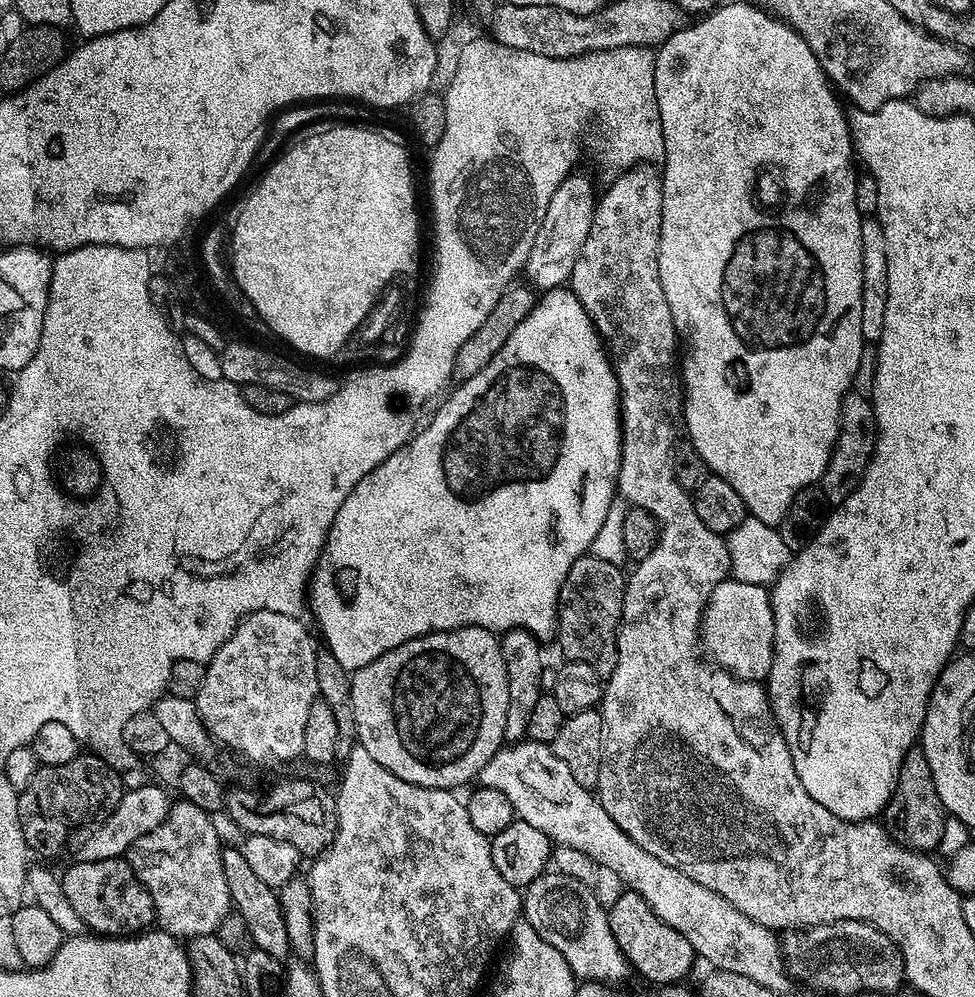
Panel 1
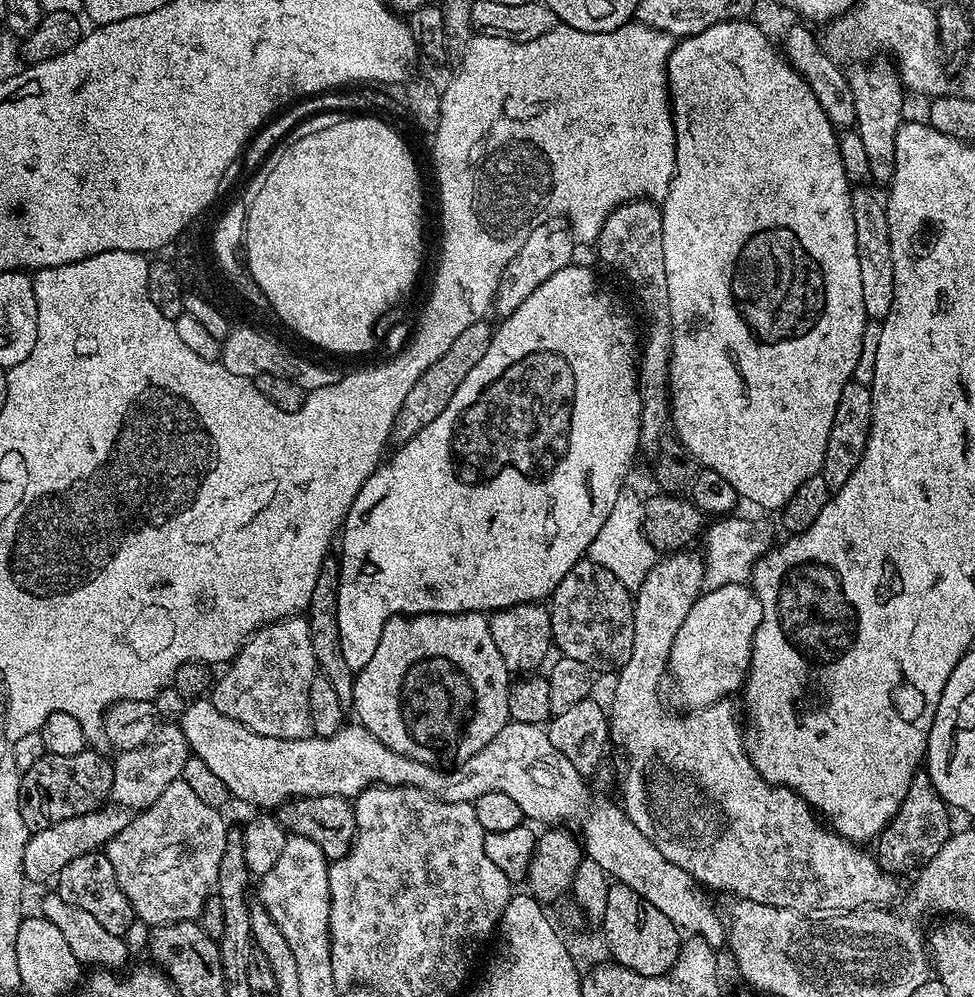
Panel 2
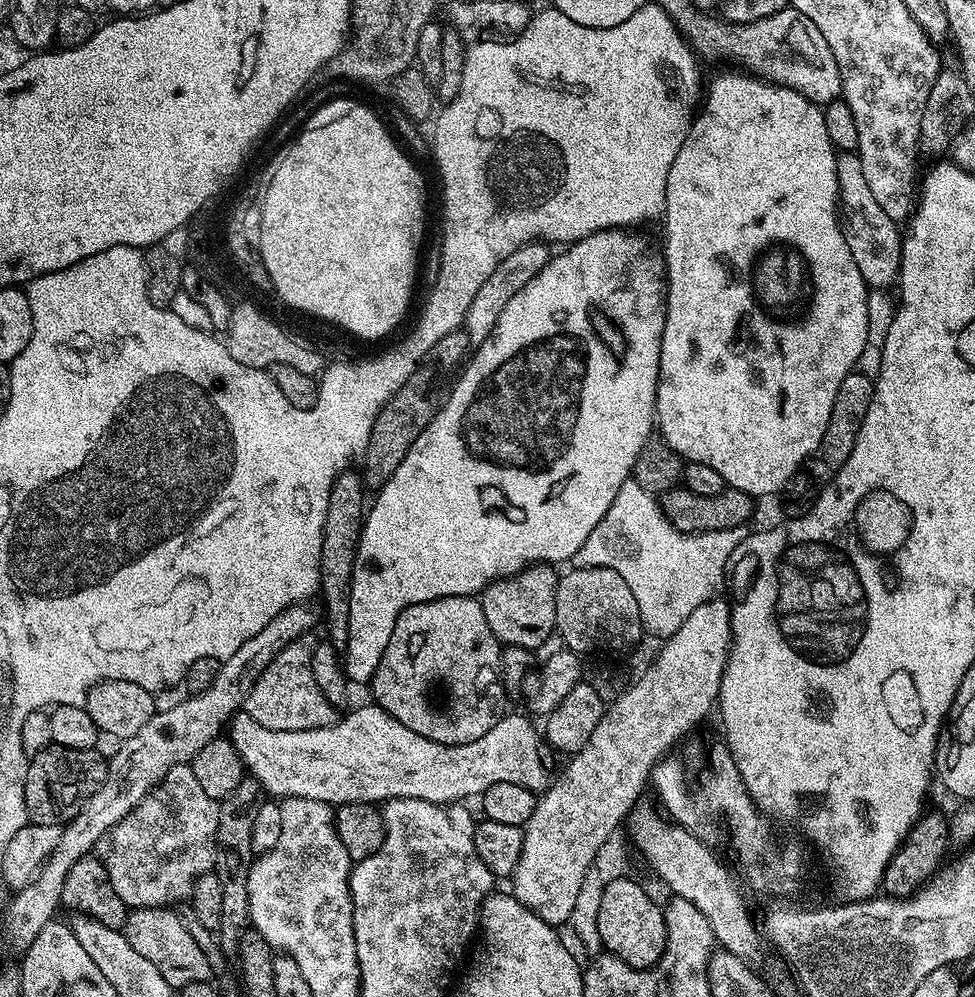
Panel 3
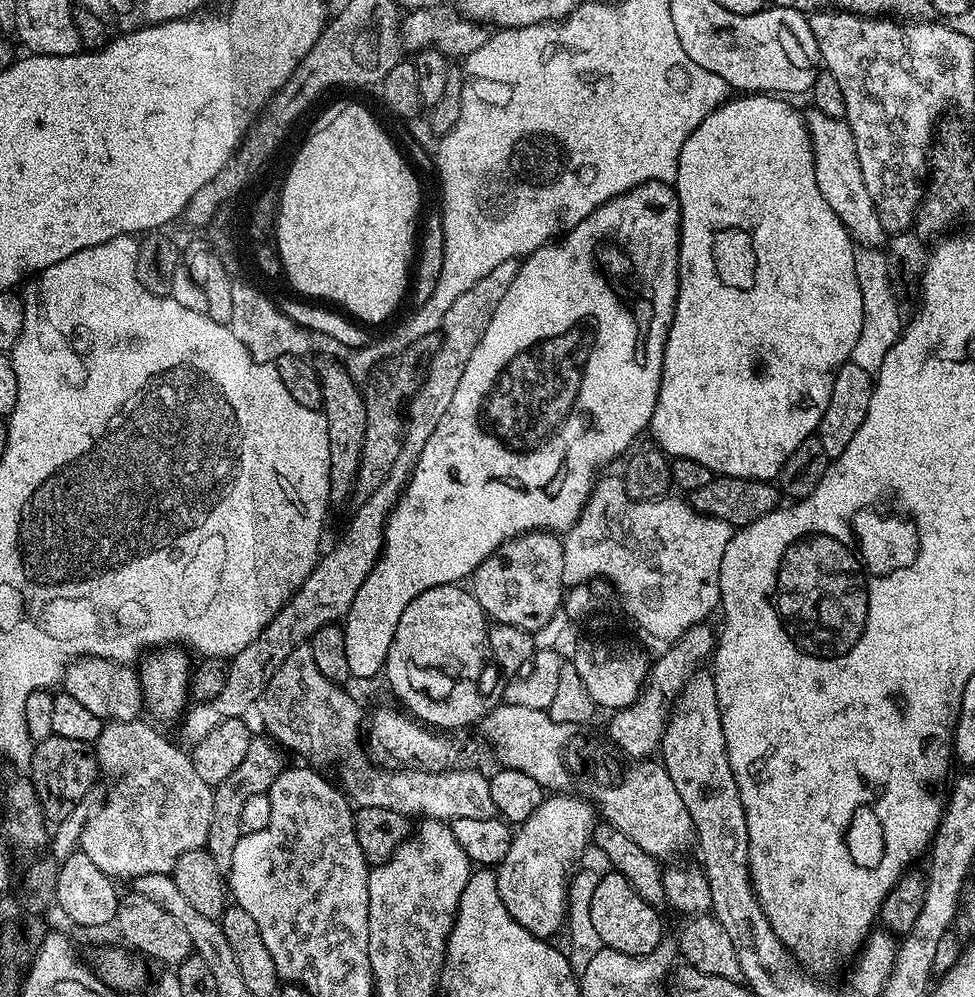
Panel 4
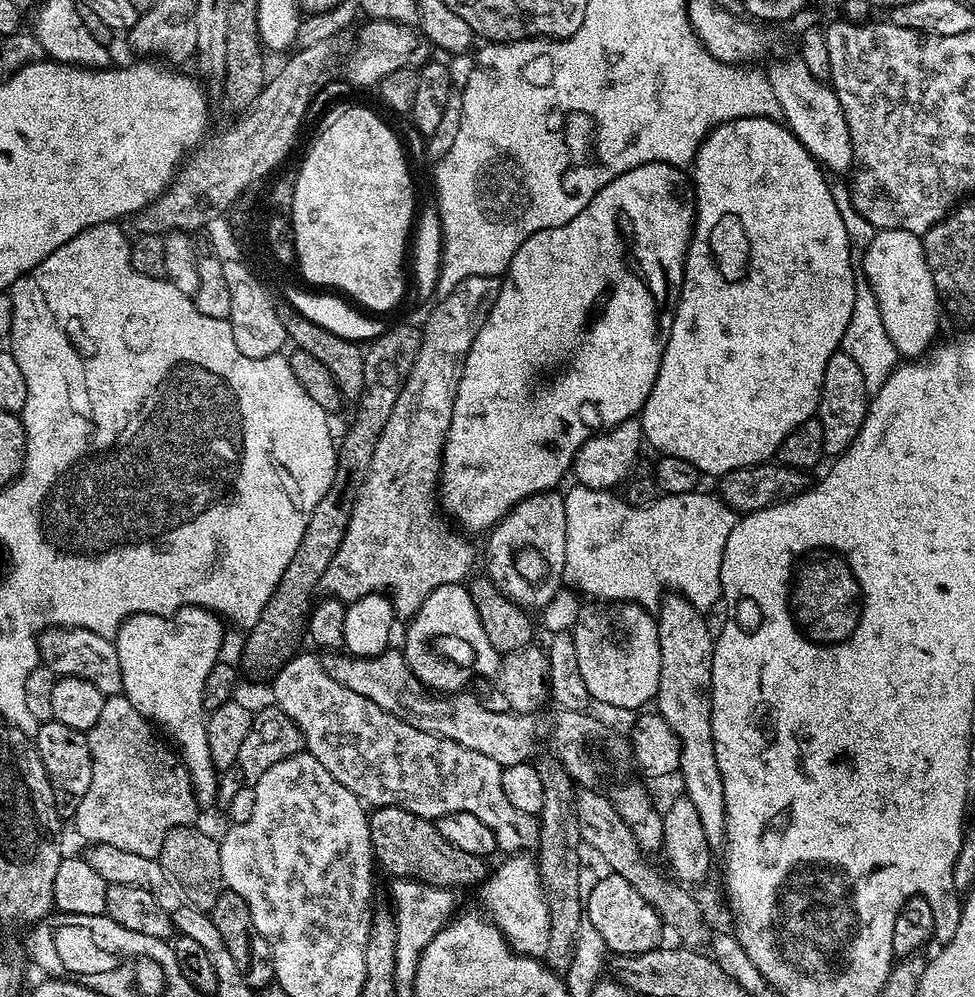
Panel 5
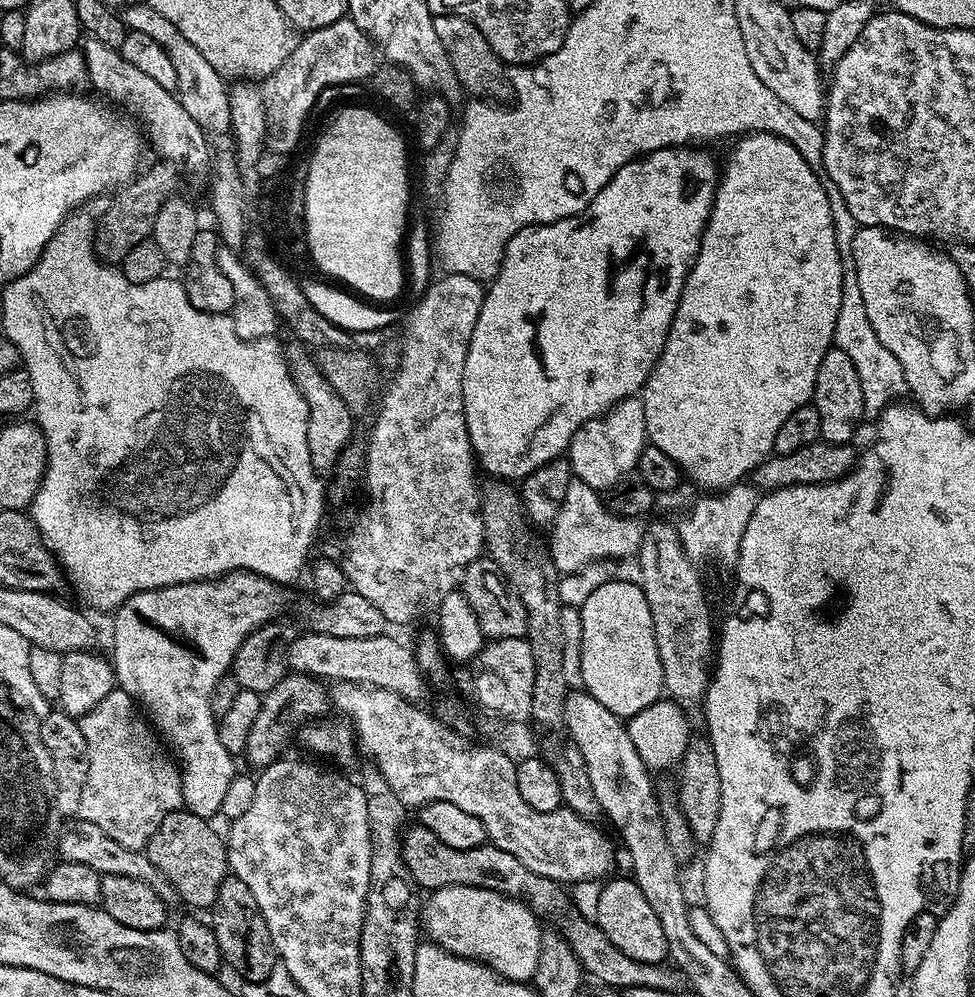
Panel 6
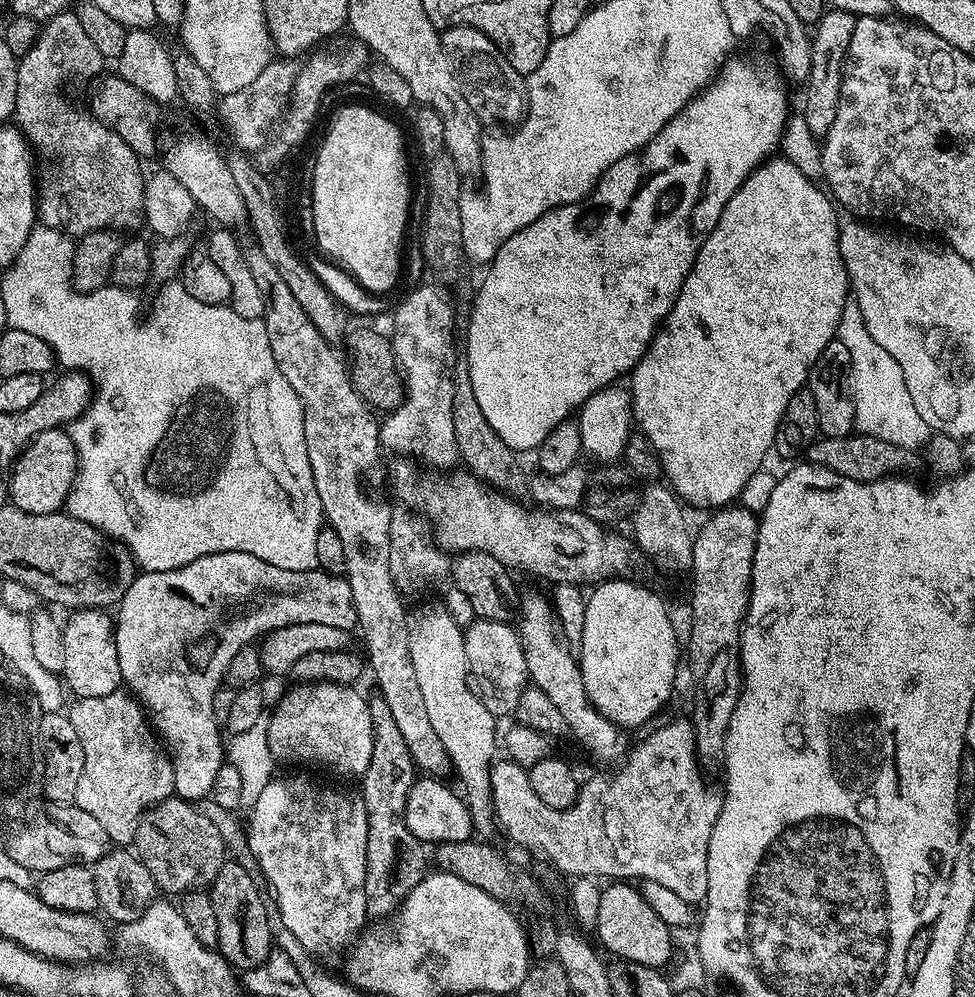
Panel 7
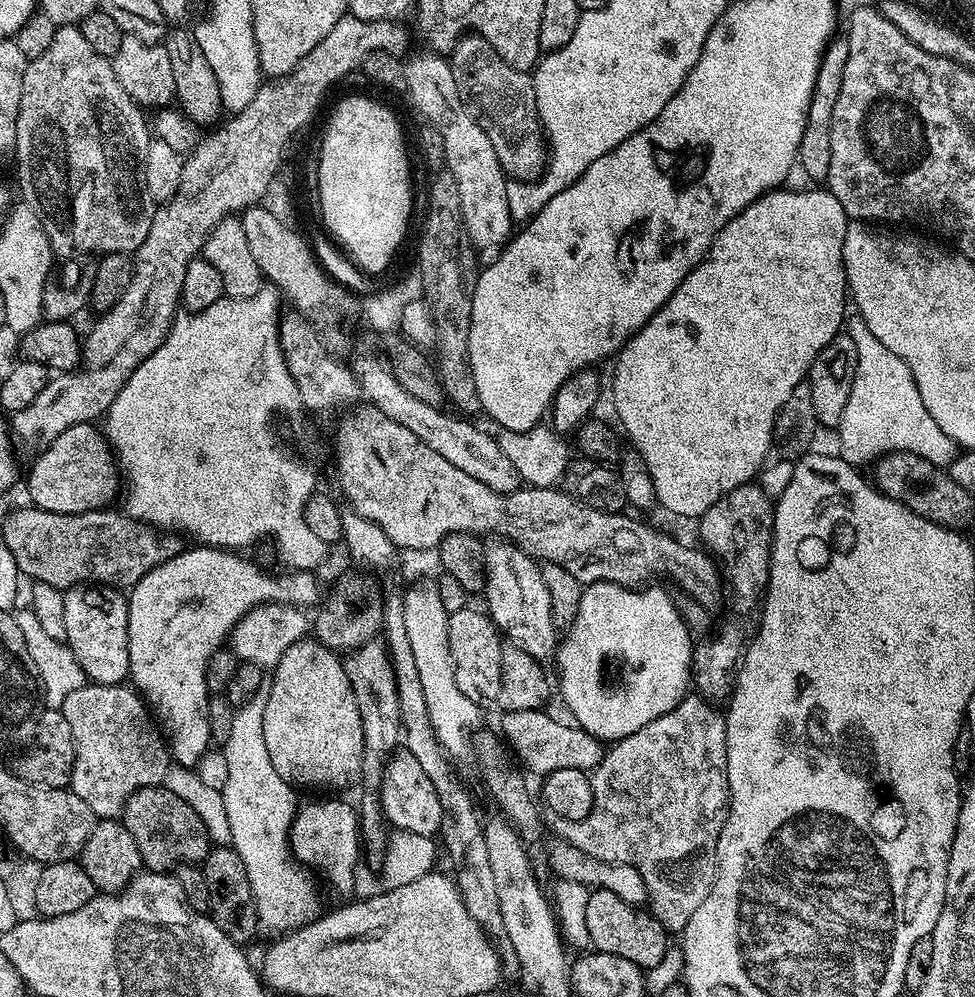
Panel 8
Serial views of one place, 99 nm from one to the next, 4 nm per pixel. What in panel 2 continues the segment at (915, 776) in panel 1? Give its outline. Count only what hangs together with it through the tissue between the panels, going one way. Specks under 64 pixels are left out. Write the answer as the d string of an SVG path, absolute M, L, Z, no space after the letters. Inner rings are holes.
M917 771L916 777L910 782L910 790L906 790L906 798L902 798L902 806L894 818L880 831L878 839L874 844L874 855L878 866L884 872L901 874L900 872L912 872L925 868L946 846L946 842L952 836L954 825L952 825L953 813L947 802L934 790L934 782L928 777L927 771Z

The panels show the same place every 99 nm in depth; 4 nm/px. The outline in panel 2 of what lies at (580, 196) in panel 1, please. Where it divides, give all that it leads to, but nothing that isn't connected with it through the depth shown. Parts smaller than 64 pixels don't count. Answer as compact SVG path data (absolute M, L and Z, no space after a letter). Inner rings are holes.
M549 218L530 230L530 238L522 242L522 250L518 250L518 254L514 254L514 258L510 258L510 263L502 270L502 278L498 282L491 307L493 313L497 312L497 317L514 314L514 310L518 310L518 306L522 306L522 302L526 302L526 298L530 298L530 294L534 294L534 290L538 290L538 286L542 286L542 282L550 278L550 274L558 274L558 270L573 263L572 236L567 227L569 228L567 223Z

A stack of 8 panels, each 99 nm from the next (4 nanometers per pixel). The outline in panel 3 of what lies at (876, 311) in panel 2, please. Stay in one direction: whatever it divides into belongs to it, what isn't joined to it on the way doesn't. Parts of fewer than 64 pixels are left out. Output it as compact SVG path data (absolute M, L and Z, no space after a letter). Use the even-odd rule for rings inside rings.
M841 152L836 157L836 169L838 170L838 190L840 191L838 197L838 211L840 214L840 226L844 230L844 237L846 238L846 246L850 246L850 254L854 254L854 263L858 265L858 274L862 274L865 284L872 290L888 290L897 283L900 274L900 241L902 239L901 229L898 227L897 221L890 218L890 214L886 214L886 210L882 210L882 206L878 206L878 201L874 199L874 194L870 190L870 186L866 183L866 174L862 174L862 162L859 155L853 152Z

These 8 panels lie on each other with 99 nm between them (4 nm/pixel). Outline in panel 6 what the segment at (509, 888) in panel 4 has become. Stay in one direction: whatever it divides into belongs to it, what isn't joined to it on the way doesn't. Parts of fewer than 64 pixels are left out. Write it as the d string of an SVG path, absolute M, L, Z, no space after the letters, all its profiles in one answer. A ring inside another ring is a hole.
M446 886L437 888L422 908L422 928L428 931L427 939L440 945L455 956L466 956L487 964L506 980L531 981L534 970L538 970L541 921L523 900L503 896L494 890L482 890L474 886Z

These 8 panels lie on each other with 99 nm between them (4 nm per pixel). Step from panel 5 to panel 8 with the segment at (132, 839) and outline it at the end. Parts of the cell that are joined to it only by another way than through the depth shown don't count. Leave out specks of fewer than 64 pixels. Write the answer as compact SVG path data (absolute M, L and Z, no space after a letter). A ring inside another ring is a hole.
M87 682L80 689L66 694L62 711L66 722L70 722L70 734L74 734L76 747L70 787L78 798L82 798L82 802L86 802L86 806L90 806L97 818L119 817L130 794L139 788L163 785L170 767L170 749L143 699L131 687Z

